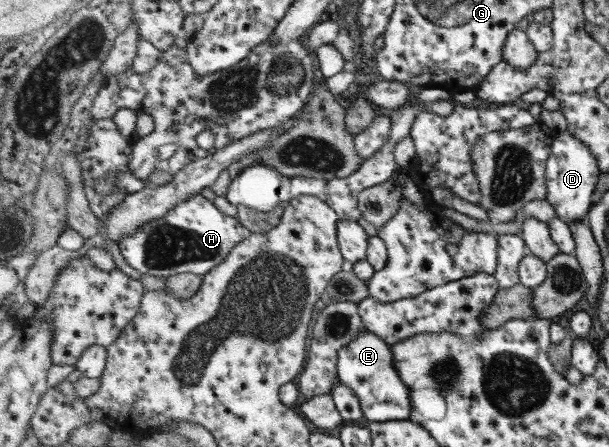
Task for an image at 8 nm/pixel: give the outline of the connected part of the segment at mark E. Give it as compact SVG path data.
M364 328L356 339L338 352L338 376L340 382L351 386L360 398L367 423L402 421L411 418L412 398L409 387L395 368L392 345L384 338Z

